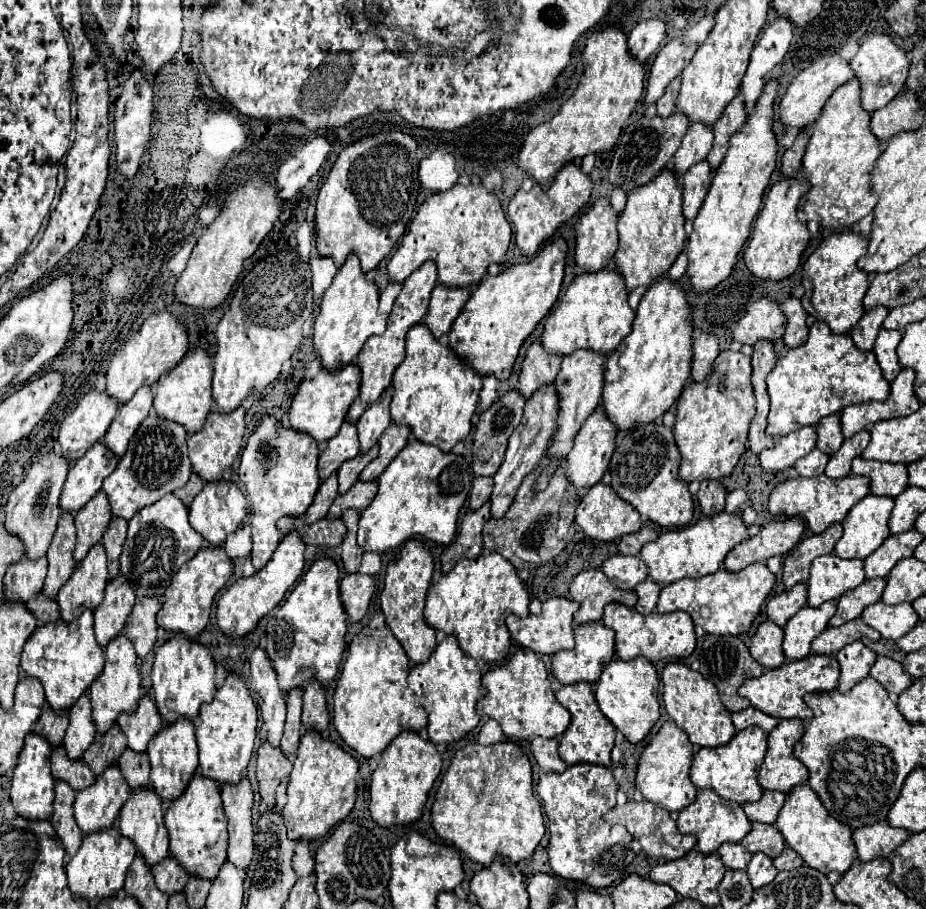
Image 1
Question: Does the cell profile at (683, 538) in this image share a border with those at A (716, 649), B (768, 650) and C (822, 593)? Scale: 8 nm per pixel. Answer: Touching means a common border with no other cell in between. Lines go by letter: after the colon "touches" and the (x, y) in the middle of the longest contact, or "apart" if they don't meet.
A: apart
B: apart
C: apart

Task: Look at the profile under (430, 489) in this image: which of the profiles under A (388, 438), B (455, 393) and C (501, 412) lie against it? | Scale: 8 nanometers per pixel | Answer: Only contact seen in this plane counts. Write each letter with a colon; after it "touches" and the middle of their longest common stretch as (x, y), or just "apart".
A: touches (393, 458)
B: touches (431, 444)
C: touches (471, 467)

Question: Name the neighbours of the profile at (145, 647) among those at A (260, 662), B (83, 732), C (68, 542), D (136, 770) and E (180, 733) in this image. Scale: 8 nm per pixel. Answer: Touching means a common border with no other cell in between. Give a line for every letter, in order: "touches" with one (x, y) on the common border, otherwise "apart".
A: apart
B: apart
C: apart
D: apart
E: apart

